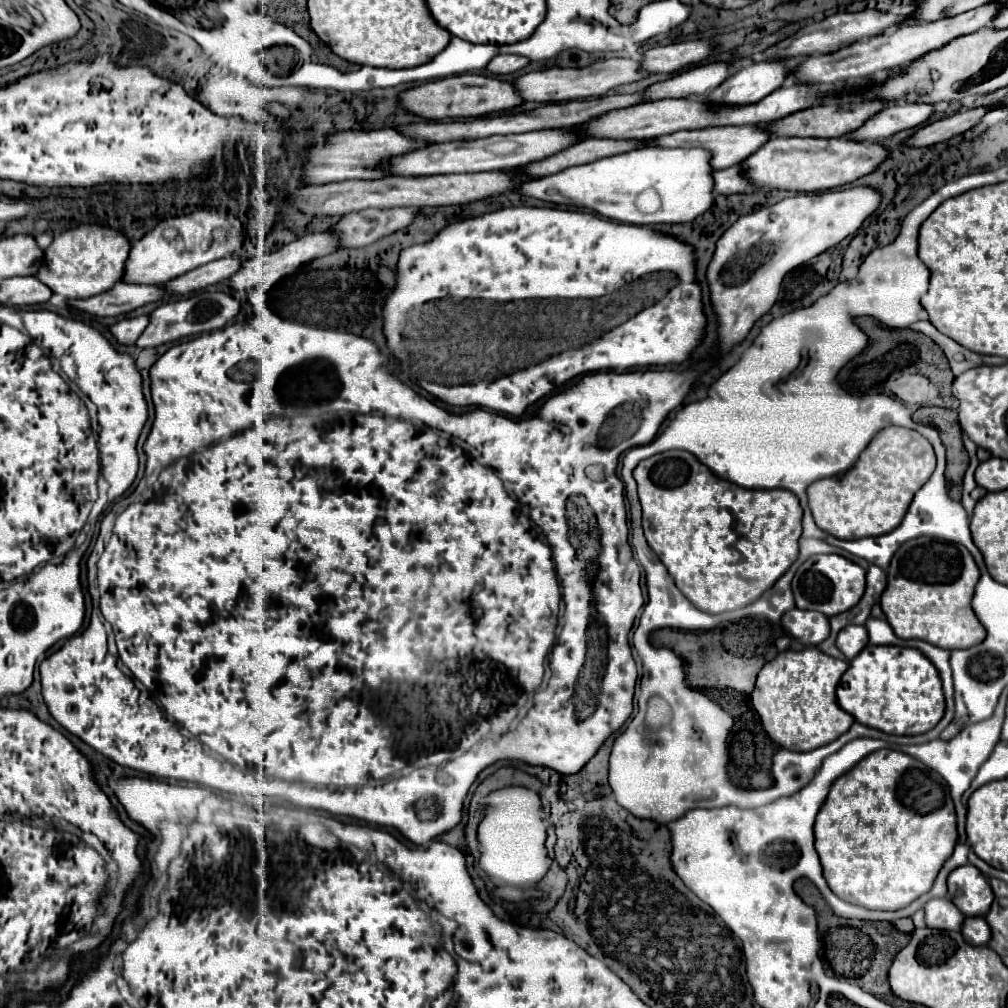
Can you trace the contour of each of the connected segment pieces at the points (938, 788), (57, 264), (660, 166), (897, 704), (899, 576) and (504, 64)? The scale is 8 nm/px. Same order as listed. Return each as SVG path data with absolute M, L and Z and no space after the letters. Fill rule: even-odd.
M892 749L874 751L840 775L830 785L814 823L814 847L828 887L852 905L882 911L902 909L928 893L940 867L952 855L956 839L956 813L946 781L922 761Z
M78 225L54 237L50 247L44 249L42 265L34 277L66 299L92 297L112 289L122 279L128 251L130 241L122 233L98 225Z
M644 147L606 159L598 159L586 165L568 167L560 173L540 177L518 185L518 193L560 203L590 209L602 217L632 223L632 225L656 225L656 223L688 223L710 209L714 201L714 179L712 179L712 153L706 149L682 149L682 147ZM644 189L656 189L660 195L660 209L654 213L642 213L634 205L636 197Z
M866 645L842 675L836 689L838 703L858 723L890 735L920 735L930 731L944 713L942 681L934 665L910 647Z
M916 537L900 545L888 567L888 585L882 593L882 611L892 631L902 639L922 639L942 649L966 649L984 641L986 631L972 611L972 593L978 567L960 543Z
M496 55L490 59L490 63L486 65L486 69L490 73L496 73L496 75L508 75L508 73L514 73L522 67L528 65L528 59L526 57L518 57L518 55Z

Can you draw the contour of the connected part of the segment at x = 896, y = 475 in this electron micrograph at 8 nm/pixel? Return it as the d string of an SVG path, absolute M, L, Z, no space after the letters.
M886 427L874 435L860 459L842 475L814 481L808 487L808 505L816 525L838 539L860 539L890 533L904 519L914 493L930 479L936 465L926 437L906 427Z

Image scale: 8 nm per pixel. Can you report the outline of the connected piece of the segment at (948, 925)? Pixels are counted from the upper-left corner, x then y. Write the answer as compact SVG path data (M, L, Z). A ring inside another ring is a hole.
M930 899L924 905L924 921L926 925L934 929L946 929L946 931L960 931L964 915L954 907L950 899Z

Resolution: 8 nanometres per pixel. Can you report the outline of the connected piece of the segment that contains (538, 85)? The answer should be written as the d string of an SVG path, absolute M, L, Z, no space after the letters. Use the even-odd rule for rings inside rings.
M612 57L596 61L584 69L548 69L548 71L536 71L526 73L520 79L516 79L516 87L520 89L520 95L524 101L538 101L538 103L558 103L558 101L574 101L574 99L586 99L586 97L602 97L610 89L616 89L620 85L628 85L634 81L640 81L648 77L648 73L642 73L640 61L630 57Z

